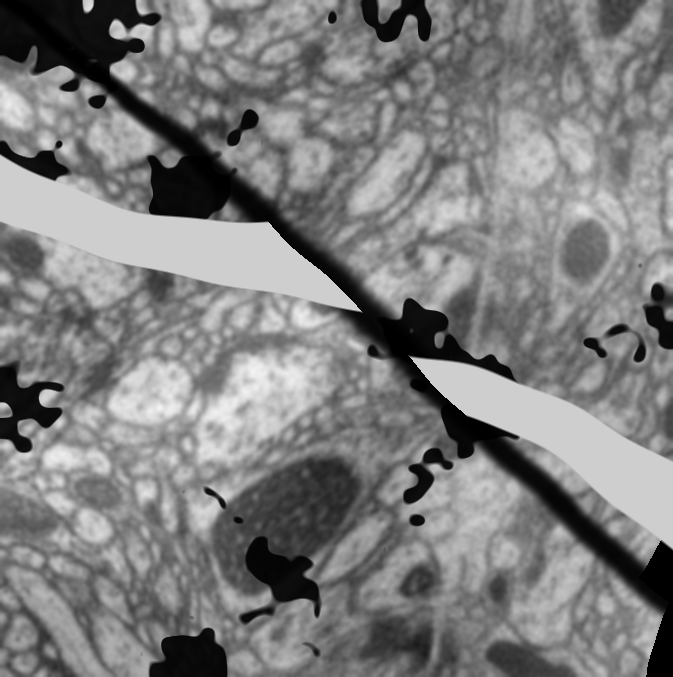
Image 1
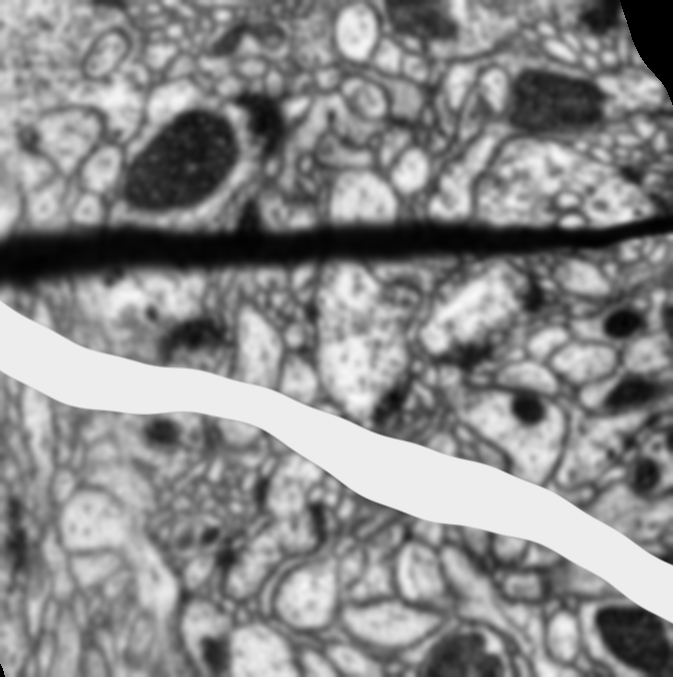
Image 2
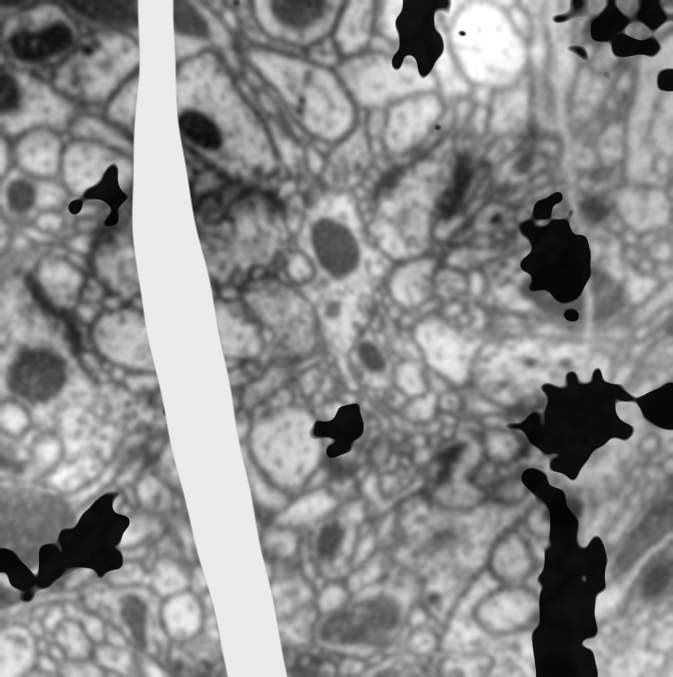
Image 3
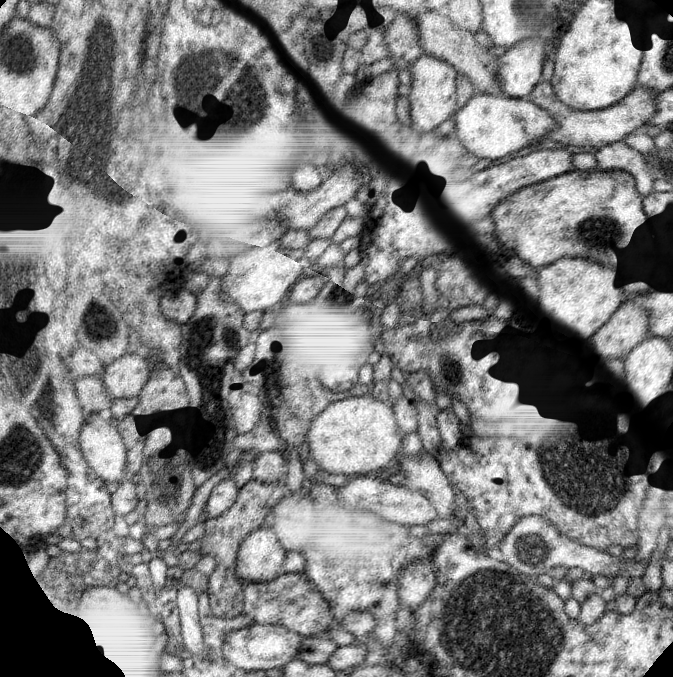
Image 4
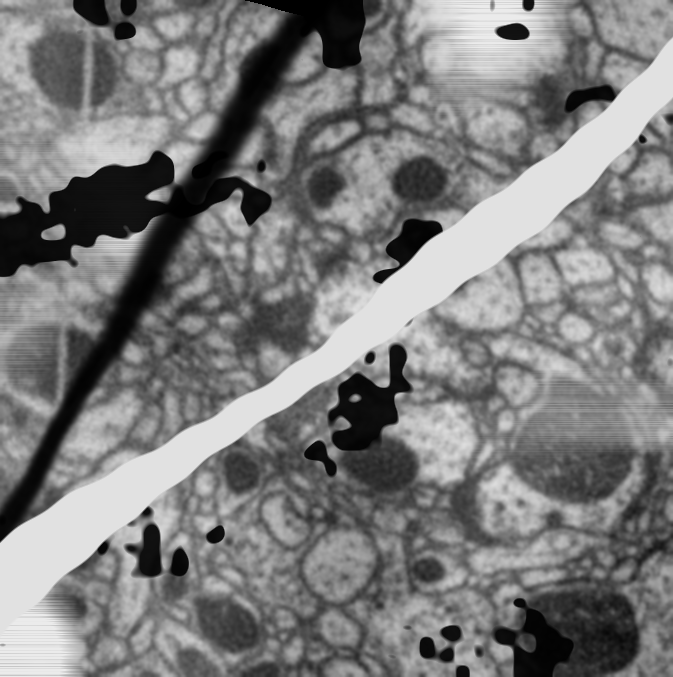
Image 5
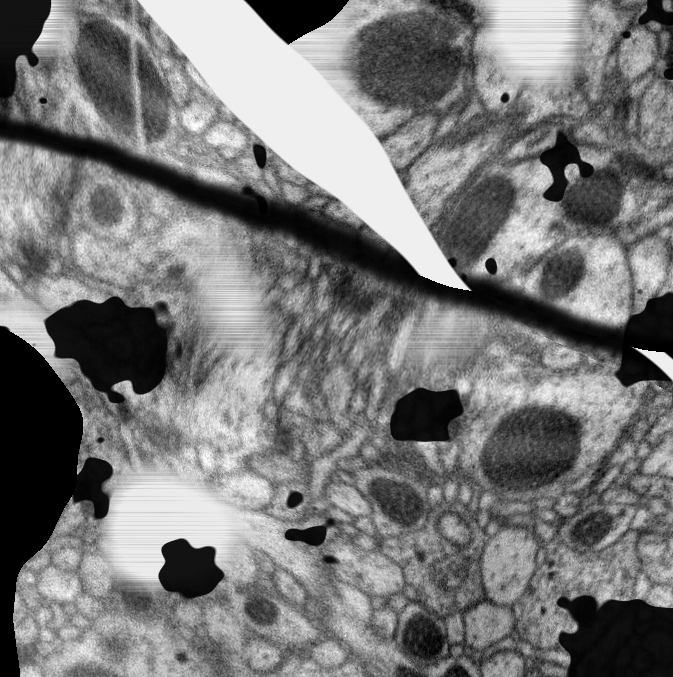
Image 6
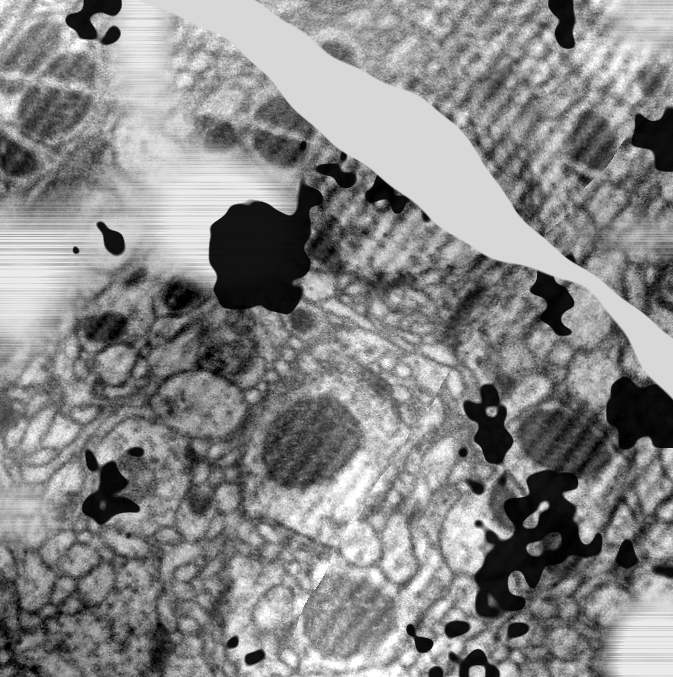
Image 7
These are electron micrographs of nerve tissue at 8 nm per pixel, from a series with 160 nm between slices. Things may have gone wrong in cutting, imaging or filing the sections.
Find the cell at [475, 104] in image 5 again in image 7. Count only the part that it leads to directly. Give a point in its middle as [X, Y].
[606, 606]

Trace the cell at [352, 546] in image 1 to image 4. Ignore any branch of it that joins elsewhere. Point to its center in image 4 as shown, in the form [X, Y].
[127, 379]

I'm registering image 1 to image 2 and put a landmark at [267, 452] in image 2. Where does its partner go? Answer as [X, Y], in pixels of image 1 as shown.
[364, 156]

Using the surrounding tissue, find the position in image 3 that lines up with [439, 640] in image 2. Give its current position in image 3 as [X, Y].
[310, 46]

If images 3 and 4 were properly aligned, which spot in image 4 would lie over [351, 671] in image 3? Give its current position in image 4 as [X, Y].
[154, 552]

